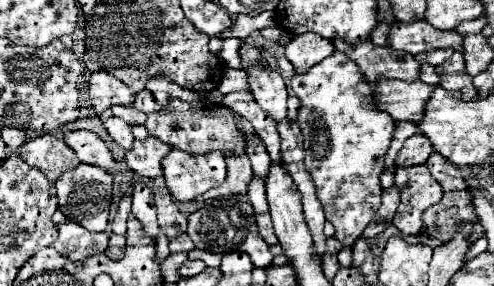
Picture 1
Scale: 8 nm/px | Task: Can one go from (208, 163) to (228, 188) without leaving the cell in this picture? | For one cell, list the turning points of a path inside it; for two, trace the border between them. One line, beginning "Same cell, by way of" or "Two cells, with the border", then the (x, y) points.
Two cells, with the border (195, 201), (197, 196), (201, 196), (208, 190), (212, 190), (223, 183), (227, 175), (225, 157)

